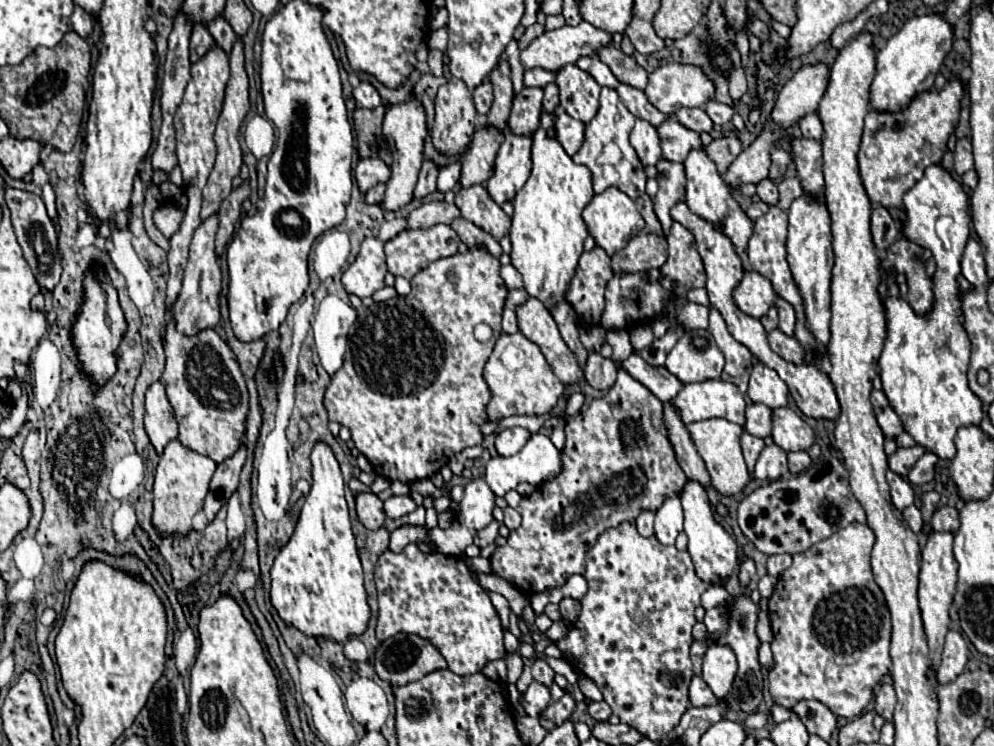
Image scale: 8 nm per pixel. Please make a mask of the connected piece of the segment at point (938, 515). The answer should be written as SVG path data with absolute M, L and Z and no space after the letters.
M938 507L930 519L932 531L956 531L960 527L958 511L954 507Z

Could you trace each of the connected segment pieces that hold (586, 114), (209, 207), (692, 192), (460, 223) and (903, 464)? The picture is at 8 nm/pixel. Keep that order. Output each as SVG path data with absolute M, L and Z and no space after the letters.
M576 65L562 67L554 83L560 91L560 107L564 107L570 117L582 123L590 123L598 113L600 85Z
M236 39L232 55L230 55L230 73L232 73L232 77L230 77L228 87L226 87L224 107L222 107L220 119L216 123L214 141L216 141L216 147L218 147L218 155L216 155L216 165L210 173L208 185L204 189L204 205L202 205L202 211L200 211L202 221L206 221L210 215L218 213L220 203L232 191L232 179L240 175L240 167L242 167L242 151L240 151L240 143L238 143L238 129L240 129L240 125L242 125L242 121L244 121L244 117L250 109L250 103L248 103L248 77L246 77L246 71L244 71L244 53L242 53L240 39Z
M692 149L688 159L684 161L686 167L686 177L688 177L688 185L686 185L686 205L702 219L712 221L716 225L722 225L722 231L734 241L736 251L740 255L744 255L746 251L746 243L752 235L752 223L746 217L746 213L740 209L740 205L732 199L730 189L724 185L724 181L720 179L714 161L710 161L710 157L706 155L704 149Z
M458 217L458 219L454 219L454 221L450 223L450 227L458 233L460 241L464 241L468 247L482 245L482 247L486 247L492 255L500 257L500 253L502 253L500 243L498 243L494 237L490 237L490 233L486 233L484 229L478 229L472 221L466 221L464 217Z
M922 445L910 447L910 449L898 449L892 457L888 457L890 469L894 473L898 473L902 479L908 479L908 473L912 469L912 465L916 463L918 457L922 457L926 453L926 449Z

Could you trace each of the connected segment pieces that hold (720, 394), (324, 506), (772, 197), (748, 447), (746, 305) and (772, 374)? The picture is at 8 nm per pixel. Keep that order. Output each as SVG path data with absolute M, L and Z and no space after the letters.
M722 379L684 385L672 405L684 425L712 417L722 417L732 423L744 425L744 395L736 385Z
M318 441L314 445L310 453L310 461L312 461L312 489L300 511L294 535L274 559L274 565L270 571L270 577L272 577L270 599L280 619L286 623L286 627L294 627L302 631L306 637L324 637L334 643L344 643L350 637L360 637L368 629L370 605L364 589L362 565L358 559L358 549L352 535L352 525L350 525L348 507L344 499L346 485L342 481L340 465L330 445L326 445L324 441Z
M764 179L758 183L758 197L766 203L766 205L776 205L778 203L778 189L770 179Z
M750 433L742 435L742 453L744 453L744 459L746 459L750 473L754 471L754 463L756 463L762 449L764 449L764 441L760 437L754 437Z
M746 271L744 279L734 291L734 301L736 305L750 317L760 319L762 315L768 313L770 305L776 301L776 293L772 289L772 283L762 277L756 271Z
M756 363L750 375L750 387L748 387L748 397L754 403L764 403L772 409L776 407L786 407L788 403L788 387L786 383L778 377L774 369L770 369L764 363Z

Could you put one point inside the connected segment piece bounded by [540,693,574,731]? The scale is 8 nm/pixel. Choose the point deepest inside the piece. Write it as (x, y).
(555, 714)

